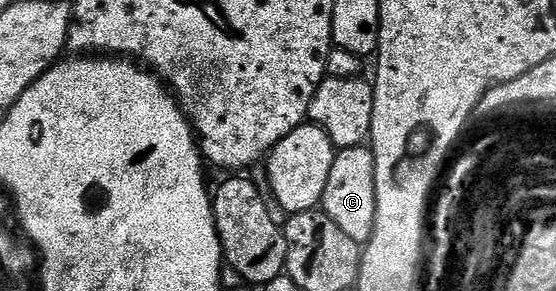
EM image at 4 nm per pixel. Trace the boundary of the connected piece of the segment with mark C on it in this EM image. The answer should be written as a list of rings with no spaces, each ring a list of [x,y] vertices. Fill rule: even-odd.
[[[366,145],[336,153],[333,168],[329,168],[329,184],[325,184],[321,209],[345,236],[349,236],[349,240],[365,244],[371,239],[377,216],[377,188],[375,154]]]

